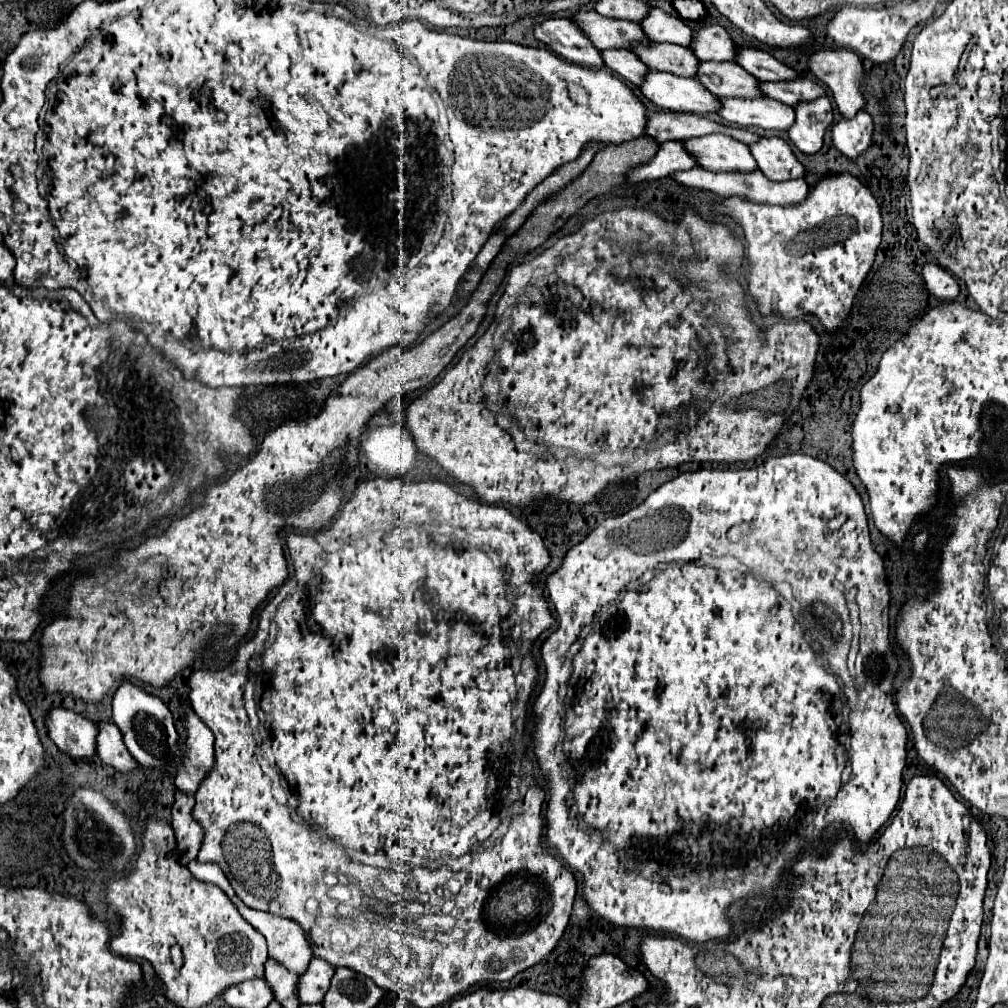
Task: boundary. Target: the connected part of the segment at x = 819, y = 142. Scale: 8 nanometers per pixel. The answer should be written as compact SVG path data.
M828 98L802 102L796 106L796 122L788 130L788 136L800 152L816 154L824 146L824 134L832 122L834 114Z

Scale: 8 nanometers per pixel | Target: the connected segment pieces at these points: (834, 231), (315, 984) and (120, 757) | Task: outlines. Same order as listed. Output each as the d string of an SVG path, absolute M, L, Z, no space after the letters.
M838 174L820 180L810 190L810 196L798 206L780 208L770 204L752 204L740 198L726 198L720 210L732 214L744 228L750 260L750 270L746 274L748 292L758 302L762 314L776 312L784 318L816 314L828 332L834 332L844 324L850 314L852 300L872 268L882 234L880 206L872 192L856 176Z
M314 958L298 982L300 1002L302 1004L322 1002L322 996L326 994L326 990L330 986L330 978L334 976L334 970L336 968L326 966L326 962L322 962L322 958Z
M100 724L96 750L98 750L98 758L104 764L112 766L122 774L132 774L140 768L140 764L134 762L134 756L128 754L126 744L122 742L122 732L114 724Z

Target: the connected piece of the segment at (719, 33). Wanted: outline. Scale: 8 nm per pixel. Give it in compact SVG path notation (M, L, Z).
M704 26L694 32L694 40L690 44L692 52L700 60L714 60L714 62L734 62L734 54L738 52L736 42L722 26Z

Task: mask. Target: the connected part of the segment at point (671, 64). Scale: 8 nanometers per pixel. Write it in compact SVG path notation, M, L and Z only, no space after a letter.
M650 42L634 46L632 52L636 52L650 70L662 70L686 78L694 78L694 70L698 70L698 58L694 58L684 46Z

